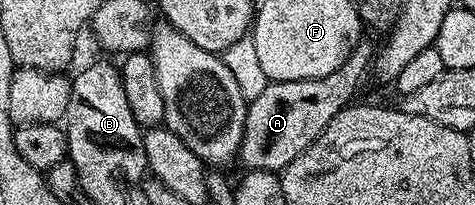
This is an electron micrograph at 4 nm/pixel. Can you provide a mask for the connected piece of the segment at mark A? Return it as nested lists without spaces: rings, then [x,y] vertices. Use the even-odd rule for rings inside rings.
[[[363,40],[352,48],[348,60],[336,68],[336,72],[328,72],[328,76],[323,78],[309,78],[308,80],[292,80],[291,82],[272,82],[269,81],[260,96],[249,99],[246,109],[246,131],[242,137],[240,147],[240,162],[246,170],[272,170],[281,172],[286,169],[300,152],[304,152],[328,128],[328,124],[340,111],[351,105],[354,93],[358,90],[358,81],[365,76],[366,70],[371,69],[374,55],[376,53],[375,43]]]

